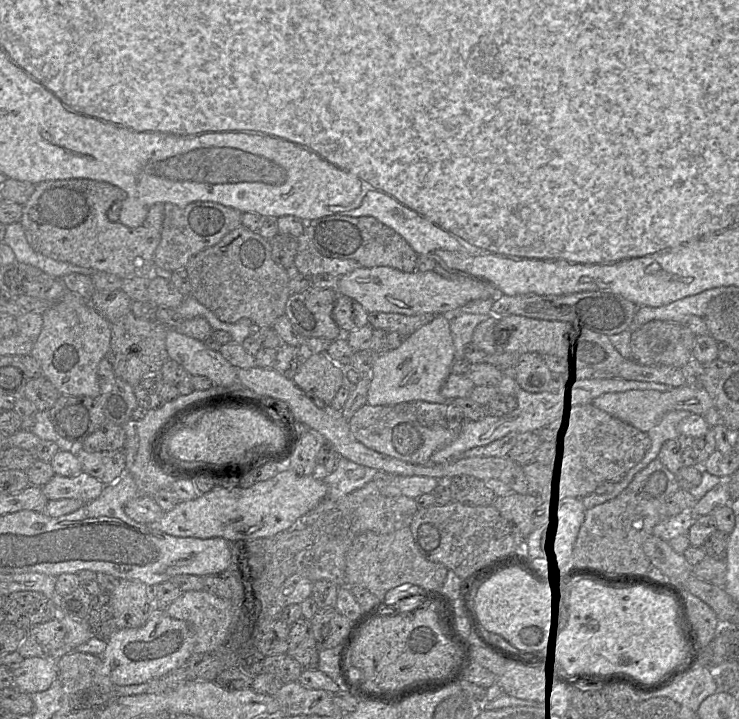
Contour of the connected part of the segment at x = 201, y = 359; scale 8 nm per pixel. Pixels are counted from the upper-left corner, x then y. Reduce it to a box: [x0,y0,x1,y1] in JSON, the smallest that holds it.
[166,329,238,387]

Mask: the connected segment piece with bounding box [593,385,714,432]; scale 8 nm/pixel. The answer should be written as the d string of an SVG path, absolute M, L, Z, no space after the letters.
M688 385L674 387L668 391L629 390L619 393L606 393L594 399L593 404L598 409L642 432L650 431L671 411L684 410L691 414L704 415L709 409L714 407L713 400L705 389Z

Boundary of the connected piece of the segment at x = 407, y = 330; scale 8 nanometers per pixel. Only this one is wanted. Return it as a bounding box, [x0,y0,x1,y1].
[368,312,434,337]

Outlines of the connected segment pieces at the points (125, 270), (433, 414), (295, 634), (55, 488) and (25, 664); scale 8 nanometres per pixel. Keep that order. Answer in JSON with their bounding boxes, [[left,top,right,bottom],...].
[[20,179,165,279],[350,401,464,464],[286,617,318,668],[43,471,104,503],[13,654,58,694]]

